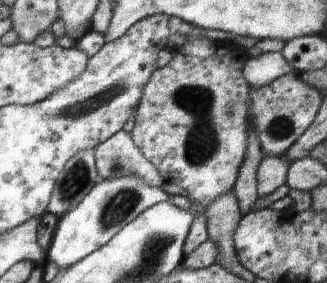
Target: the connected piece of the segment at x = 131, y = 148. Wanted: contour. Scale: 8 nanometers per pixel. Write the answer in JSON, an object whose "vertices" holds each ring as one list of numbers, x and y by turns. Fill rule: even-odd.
{"vertices":[[124,130,113,134,94,151,101,180,139,177,151,187,161,187,165,181,158,168,143,155,133,136]]}

